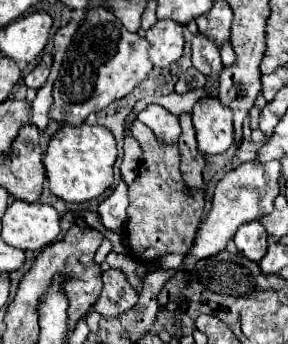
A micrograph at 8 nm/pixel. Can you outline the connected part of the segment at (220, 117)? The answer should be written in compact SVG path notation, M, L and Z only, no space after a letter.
M202 97L192 109L200 153L224 153L234 143L232 111L218 97Z

